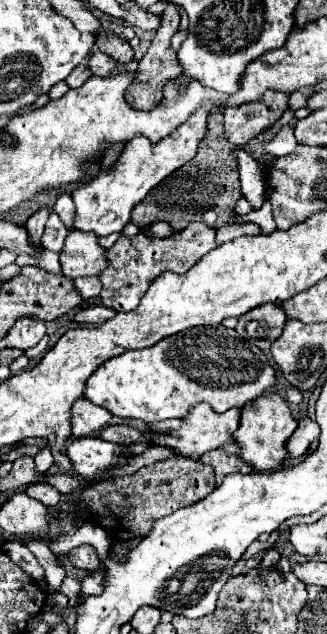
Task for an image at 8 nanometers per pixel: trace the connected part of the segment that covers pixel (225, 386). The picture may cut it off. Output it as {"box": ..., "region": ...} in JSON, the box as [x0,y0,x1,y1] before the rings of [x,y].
{"box":[85,326,277,424],"region":[[[199,326],[191,330],[183,330],[169,338],[163,338],[151,348],[131,350],[117,358],[107,360],[101,364],[95,374],[87,380],[85,398],[93,404],[107,408],[111,414],[121,418],[139,418],[147,424],[169,420],[169,418],[183,418],[187,410],[191,410],[199,402],[207,402],[215,412],[227,412],[229,408],[243,408],[247,402],[275,392],[277,374],[269,364],[267,356],[249,340],[243,340],[235,330],[219,326]]]}

